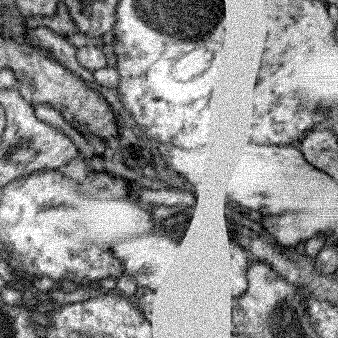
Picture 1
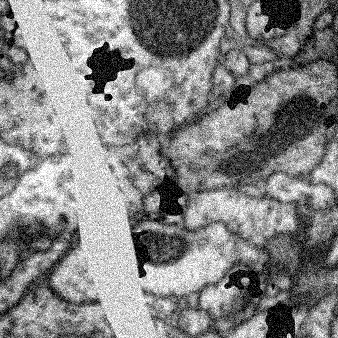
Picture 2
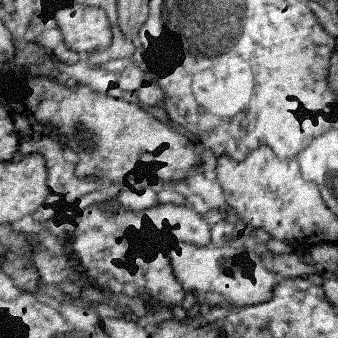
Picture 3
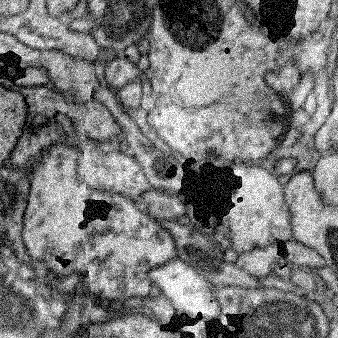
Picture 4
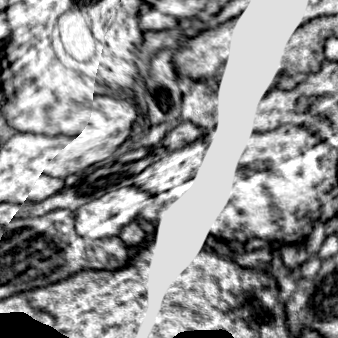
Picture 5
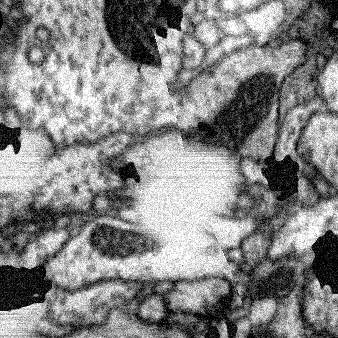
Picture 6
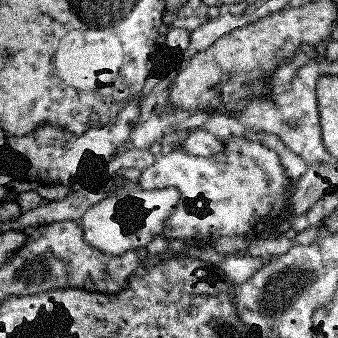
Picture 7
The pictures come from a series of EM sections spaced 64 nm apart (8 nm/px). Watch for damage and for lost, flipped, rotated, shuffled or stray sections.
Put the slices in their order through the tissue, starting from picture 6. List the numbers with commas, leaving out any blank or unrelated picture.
6, 2, 3, 7, 1, 5, 4

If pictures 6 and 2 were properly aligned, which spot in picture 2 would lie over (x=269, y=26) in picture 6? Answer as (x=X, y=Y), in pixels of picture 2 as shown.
(x=288, y=56)

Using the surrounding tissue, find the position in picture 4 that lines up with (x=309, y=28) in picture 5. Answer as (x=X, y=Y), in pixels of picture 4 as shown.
(x=61, y=57)

